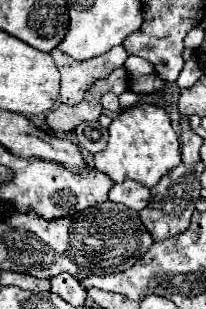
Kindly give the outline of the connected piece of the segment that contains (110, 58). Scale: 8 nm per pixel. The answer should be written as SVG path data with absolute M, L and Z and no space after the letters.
M120 44L112 48L110 52L96 56L92 60L74 60L68 54L62 54L60 50L50 52L60 74L62 74L62 86L60 86L60 98L64 104L78 104L82 102L82 94L100 78L106 78L110 72L120 68L126 58L130 56L126 48Z

